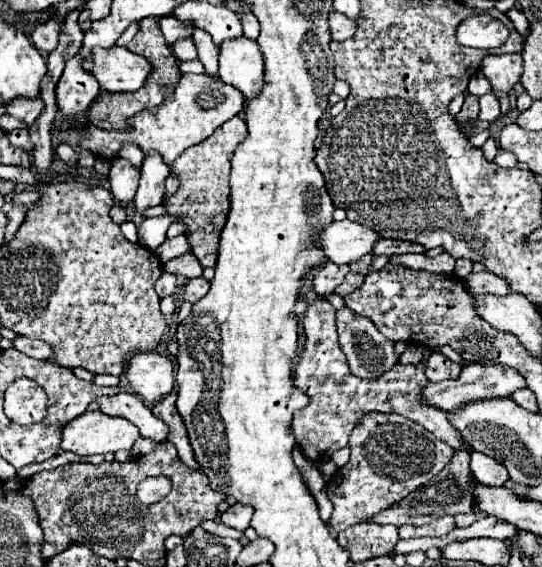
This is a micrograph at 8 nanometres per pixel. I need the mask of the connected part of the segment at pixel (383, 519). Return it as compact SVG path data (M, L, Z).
M466 449L454 451L452 461L432 481L424 483L422 487L418 487L408 497L404 497L402 501L394 503L392 507L380 511L372 519L368 519L368 523L394 525L394 527L424 525L424 523L430 523L430 521L434 521L438 517L444 517L444 515L456 515L458 511L472 511L472 509L476 509L476 503L474 503L472 491L470 491L470 477L468 477L468 471L464 469L464 457L470 457L470 451L466 451Z

